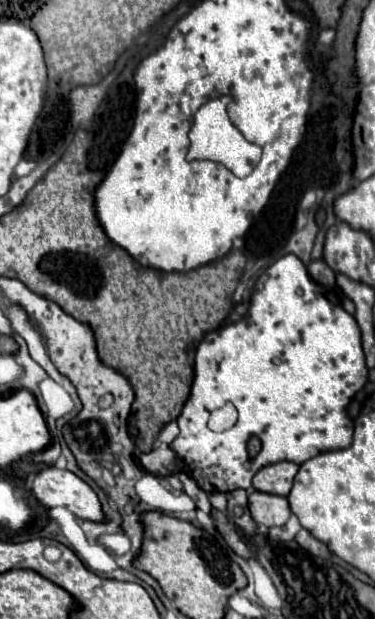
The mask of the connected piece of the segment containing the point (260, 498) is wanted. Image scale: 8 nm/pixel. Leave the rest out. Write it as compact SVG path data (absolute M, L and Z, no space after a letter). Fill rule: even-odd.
M252 491L248 495L248 509L252 513L252 519L266 527L274 527L274 525L282 527L292 515L286 497L262 493L262 491Z

